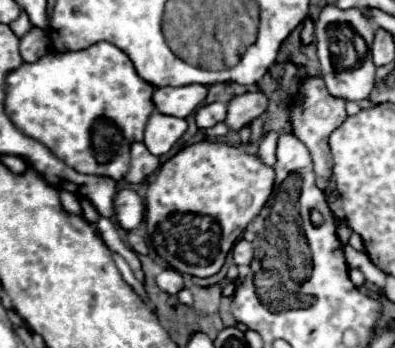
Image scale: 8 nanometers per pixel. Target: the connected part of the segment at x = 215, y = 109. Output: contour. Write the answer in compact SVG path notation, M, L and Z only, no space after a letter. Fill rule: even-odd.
M210 103L196 111L196 125L198 129L210 129L218 121L224 121L226 117L226 105L224 103Z

